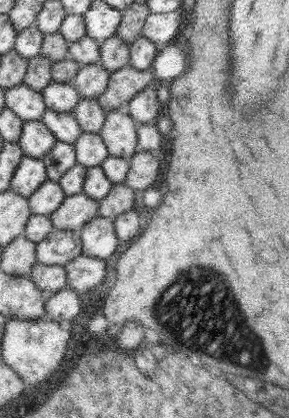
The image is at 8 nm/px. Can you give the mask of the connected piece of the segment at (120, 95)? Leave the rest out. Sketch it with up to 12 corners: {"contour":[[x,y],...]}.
{"contour":[[129,65],[111,73],[96,101],[106,113],[123,110],[154,82],[151,70]]}

